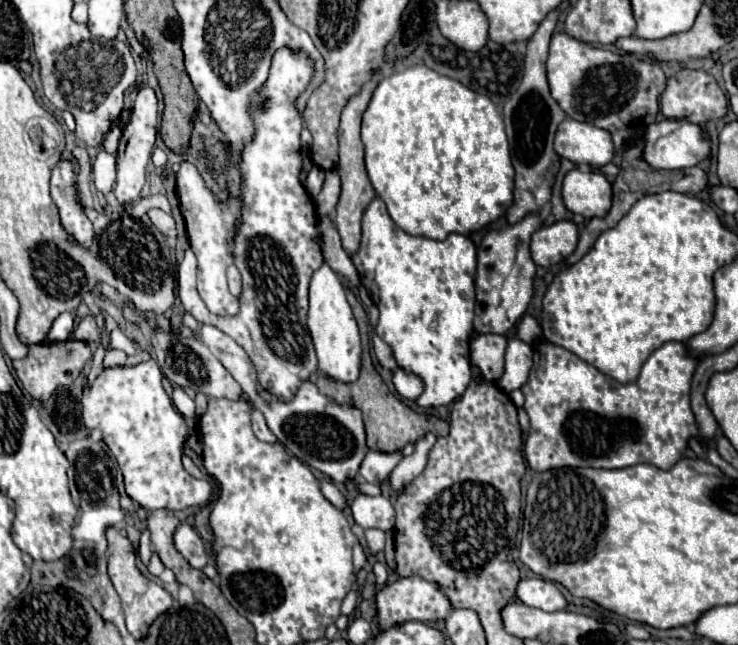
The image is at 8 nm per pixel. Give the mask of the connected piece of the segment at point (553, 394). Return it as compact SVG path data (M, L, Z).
M552 342L534 346L534 364L528 382L520 388L526 402L524 408L530 418L530 430L524 440L524 458L536 472L548 468L626 468L646 462L668 470L688 446L688 438L698 434L694 414L690 410L690 380L696 360L688 354L682 342L666 342L654 350L644 362L640 376L632 384L620 384L598 372L576 354Z

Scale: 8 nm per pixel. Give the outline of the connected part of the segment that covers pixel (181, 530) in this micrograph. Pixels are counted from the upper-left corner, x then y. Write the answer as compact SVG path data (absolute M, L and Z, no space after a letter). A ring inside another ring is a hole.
M190 524L176 528L174 546L188 560L190 566L202 570L208 564L208 554L204 550L204 544L202 544L200 536L196 534L196 530Z

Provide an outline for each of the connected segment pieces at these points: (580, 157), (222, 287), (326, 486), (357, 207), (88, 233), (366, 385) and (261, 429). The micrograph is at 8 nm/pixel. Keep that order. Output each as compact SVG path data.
M566 118L558 126L554 150L558 156L574 162L576 166L586 166L588 170L602 168L614 156L612 138L608 132L572 118Z
M182 162L180 170L176 172L176 192L180 200L180 210L186 222L190 248L198 260L198 294L206 302L208 310L218 316L234 316L238 312L238 298L230 294L226 284L226 268L232 264L228 242L234 238L234 224L240 208L238 200L234 200L234 194L238 194L240 184L238 170L226 170L226 182L230 186L230 198L224 204L220 204L202 184L202 178L188 178L188 162Z
M322 480L322 482L320 482L320 490L322 490L322 494L324 494L336 508L344 508L344 506L346 506L344 494L342 494L336 486L332 486L330 480Z
M376 74L368 84L364 84L362 92L358 96L352 96L352 100L346 104L346 108L342 110L342 122L340 122L340 162L338 162L338 174L342 180L342 194L336 206L336 218L334 224L338 228L338 234L342 238L342 248L352 256L358 252L360 248L360 220L362 220L362 212L364 208L374 200L376 192L368 180L366 168L364 168L364 146L360 140L360 120L362 120L362 112L368 106L368 100L372 96L372 90L376 88L380 80L380 74Z
M60 160L52 170L50 192L52 192L52 198L54 198L56 206L58 206L58 210L60 210L60 218L62 218L64 228L82 246L88 246L92 242L92 238L94 238L94 230L92 230L90 220L82 212L74 182L76 182L74 164L68 162L68 160Z
M368 334L364 336L364 356L362 356L362 372L360 378L352 384L336 384L334 380L328 380L324 376L316 378L318 390L328 396L336 404L350 404L358 408L364 418L366 426L366 444L370 450L378 452L400 452L406 444L416 444L428 430L432 430L428 416L416 414L406 404L398 402L398 398L388 390L388 386L382 382L380 374L374 370L370 356L368 356Z
M258 410L252 412L252 430L254 430L256 438L262 440L262 442L276 442L276 436L268 430L268 426L264 422L264 416Z

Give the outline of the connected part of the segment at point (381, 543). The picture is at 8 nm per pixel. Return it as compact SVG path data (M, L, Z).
M378 529L366 530L366 542L371 555L383 551L385 546L385 533Z

